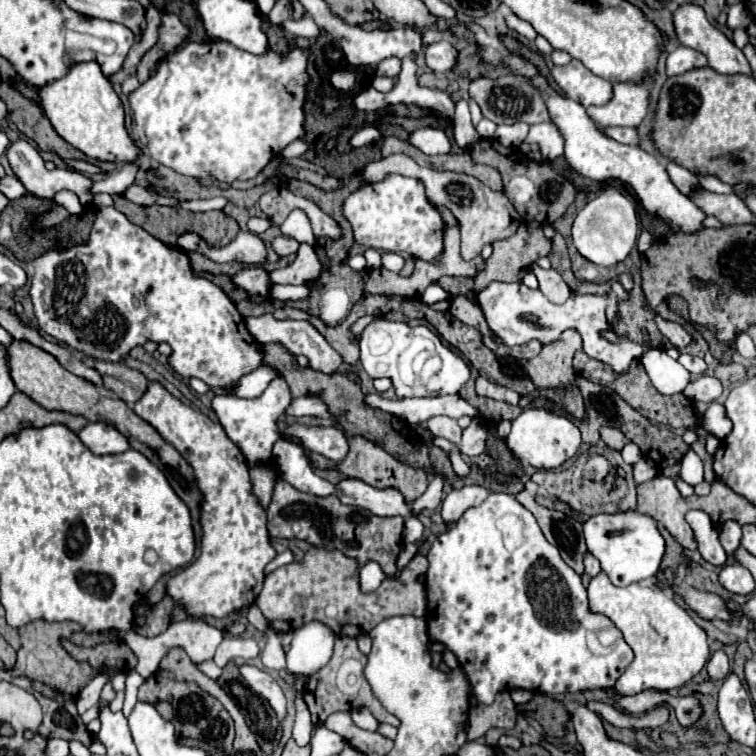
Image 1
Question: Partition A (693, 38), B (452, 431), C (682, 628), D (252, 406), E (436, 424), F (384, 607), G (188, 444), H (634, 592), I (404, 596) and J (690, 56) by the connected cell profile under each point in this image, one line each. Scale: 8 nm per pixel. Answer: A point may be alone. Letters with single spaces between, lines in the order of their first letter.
A
B E
C H
D
F I
G
J

